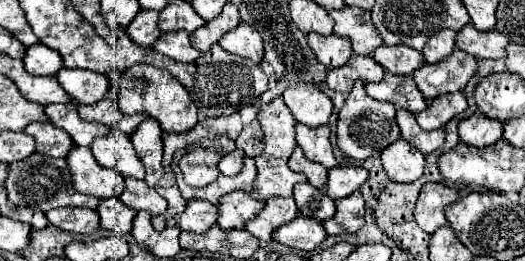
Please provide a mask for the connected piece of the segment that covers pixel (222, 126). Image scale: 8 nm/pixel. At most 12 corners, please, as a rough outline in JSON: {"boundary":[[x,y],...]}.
{"boundary":[[238,113],[218,118],[207,118],[219,135],[225,133],[236,140],[243,130]]}

